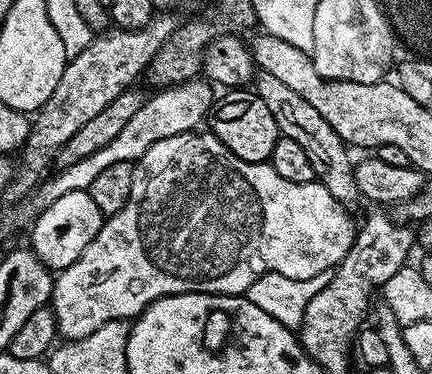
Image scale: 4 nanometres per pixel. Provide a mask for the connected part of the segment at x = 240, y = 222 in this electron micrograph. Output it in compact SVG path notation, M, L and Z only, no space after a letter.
M186 131L177 137L165 137L165 141L157 141L157 145L153 145L145 152L134 164L131 173L133 189L129 193L129 201L125 201L125 209L110 216L97 233L97 237L93 237L93 241L89 241L85 253L81 253L81 257L77 257L77 261L73 261L73 265L69 265L64 271L58 272L54 276L55 287L51 290L49 306L57 317L59 335L64 340L89 337L89 333L101 329L101 325L114 319L134 320L136 315L141 314L149 304L157 301L162 295L176 295L190 291L213 293L214 295L242 295L247 292L249 285L253 285L253 281L257 281L257 277L264 275L266 271L281 273L281 277L293 277L294 279L317 277L317 273L325 273L338 267L349 253L351 246L355 244L357 223L351 220L351 211L335 200L323 183L316 181L305 184L297 181L285 181L285 177L280 177L277 169L273 169L270 162L241 161L241 157L229 153L229 149L225 149L225 145L221 145L221 141L217 141L215 135L199 134L195 131Z

